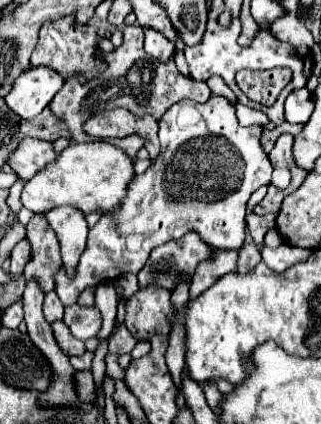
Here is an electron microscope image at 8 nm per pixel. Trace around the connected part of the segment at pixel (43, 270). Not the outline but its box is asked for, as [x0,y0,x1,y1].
[25,214,62,294]

